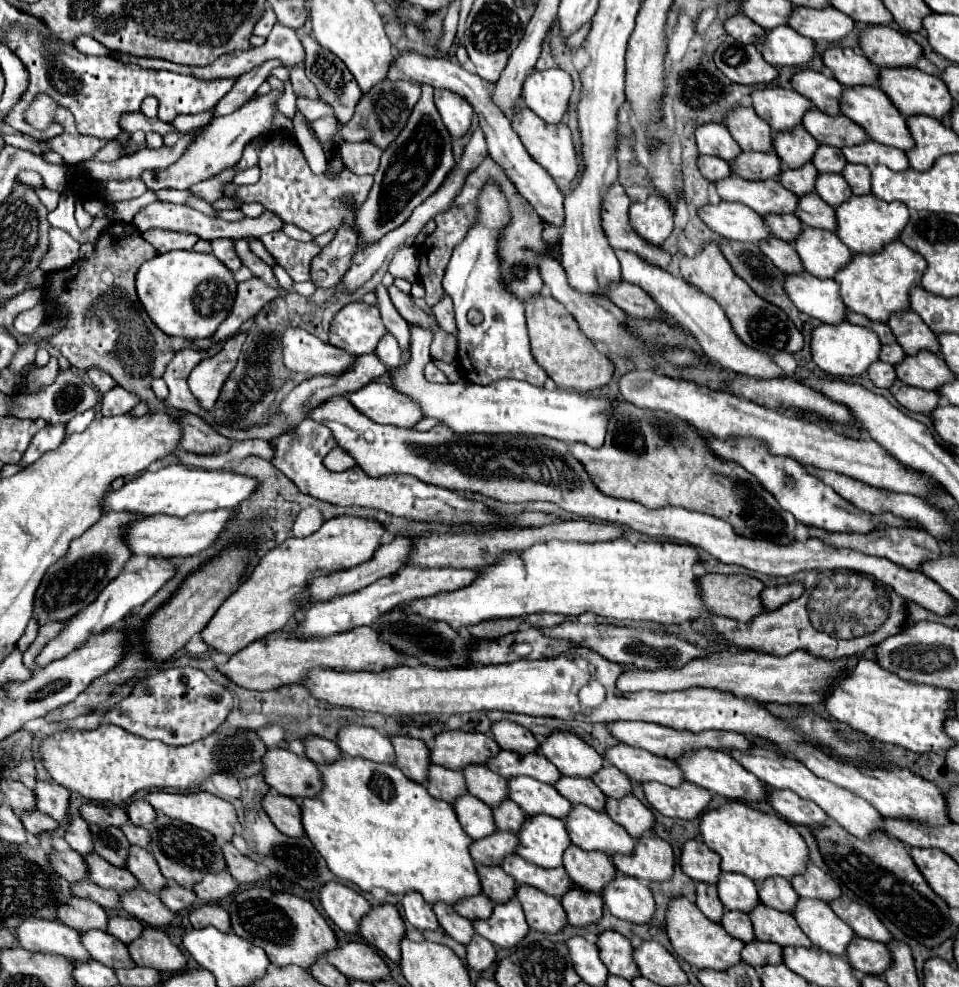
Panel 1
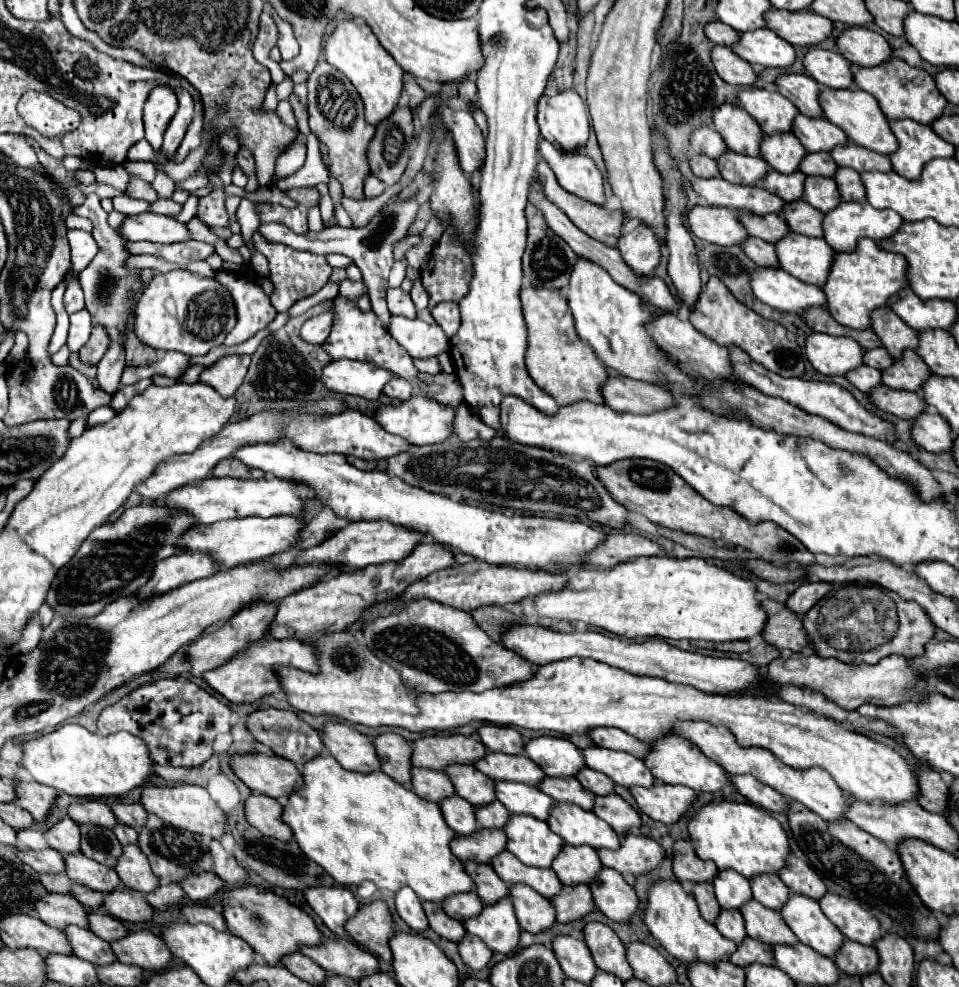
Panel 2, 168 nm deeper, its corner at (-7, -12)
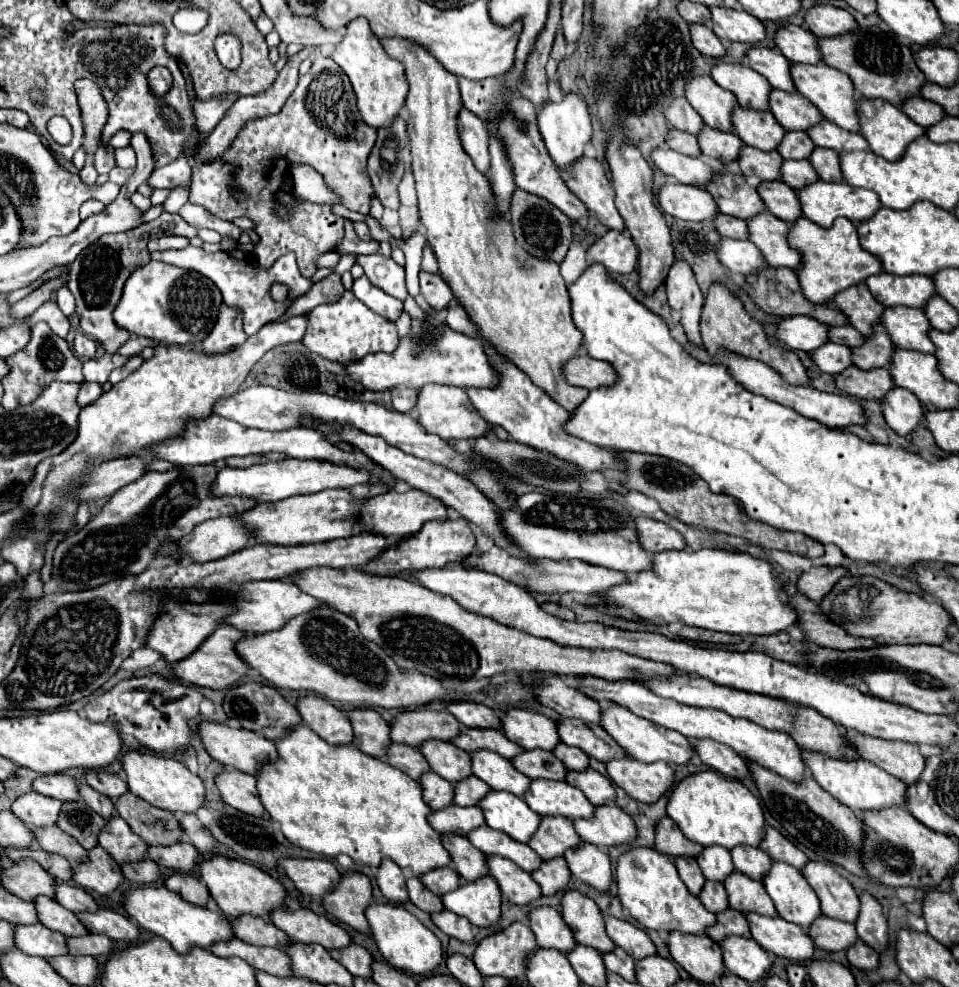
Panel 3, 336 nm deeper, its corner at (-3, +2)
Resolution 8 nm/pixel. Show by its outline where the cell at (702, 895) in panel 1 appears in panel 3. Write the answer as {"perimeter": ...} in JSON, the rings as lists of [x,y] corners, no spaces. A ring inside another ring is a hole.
{"perimeter":[[[678,856],[678,858],[674,858],[674,864],[676,864],[676,870],[678,870],[682,882],[686,884],[686,888],[694,896],[698,896],[700,894],[700,888],[706,882],[706,878],[700,872],[700,866],[696,864],[696,860],[694,858],[688,858],[688,856]]]}

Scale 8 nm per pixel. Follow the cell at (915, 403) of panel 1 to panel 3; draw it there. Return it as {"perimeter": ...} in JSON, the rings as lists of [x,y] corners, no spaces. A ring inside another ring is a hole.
{"perimeter":[[[850,366],[836,376],[836,388],[844,394],[866,398],[866,400],[882,400],[888,390],[894,388],[886,368],[860,370]]]}

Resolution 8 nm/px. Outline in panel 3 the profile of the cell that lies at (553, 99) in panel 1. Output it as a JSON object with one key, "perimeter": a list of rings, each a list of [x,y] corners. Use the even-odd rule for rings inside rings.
{"perimeter":[[[564,94],[562,102],[544,104],[544,108],[538,110],[538,128],[540,128],[540,134],[548,148],[548,154],[554,160],[558,170],[566,170],[576,160],[580,160],[584,156],[584,146],[592,138],[590,116],[588,116],[588,110],[584,108],[584,102],[580,100],[578,94]]]}

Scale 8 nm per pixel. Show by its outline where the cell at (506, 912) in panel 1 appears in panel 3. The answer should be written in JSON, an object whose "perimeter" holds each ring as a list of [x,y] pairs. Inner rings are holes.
{"perimeter":[[[492,876],[464,882],[456,890],[442,896],[446,910],[466,916],[474,926],[492,926],[500,918],[500,888]]]}

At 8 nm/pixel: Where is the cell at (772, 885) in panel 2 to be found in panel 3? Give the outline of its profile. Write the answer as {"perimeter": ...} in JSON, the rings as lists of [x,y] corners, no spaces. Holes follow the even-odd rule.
{"perimeter":[[[736,846],[732,848],[732,862],[734,868],[744,872],[746,876],[754,878],[754,880],[762,880],[764,872],[768,872],[772,860],[768,858],[768,854],[760,848],[748,848],[748,846]]]}

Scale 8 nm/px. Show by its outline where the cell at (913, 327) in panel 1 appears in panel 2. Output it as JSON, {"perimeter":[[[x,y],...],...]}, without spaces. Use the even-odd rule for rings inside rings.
{"perimeter":[[[878,308],[872,312],[872,330],[878,334],[894,360],[902,358],[904,350],[918,348],[918,332],[908,328],[908,324],[888,308]]]}

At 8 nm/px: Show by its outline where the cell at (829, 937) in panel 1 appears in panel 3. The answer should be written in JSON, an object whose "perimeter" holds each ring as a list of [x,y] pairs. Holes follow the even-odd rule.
{"perimeter":[[[772,862],[762,884],[772,898],[778,914],[792,924],[808,928],[812,920],[820,914],[820,902],[816,892],[804,880],[802,872],[794,866]]]}

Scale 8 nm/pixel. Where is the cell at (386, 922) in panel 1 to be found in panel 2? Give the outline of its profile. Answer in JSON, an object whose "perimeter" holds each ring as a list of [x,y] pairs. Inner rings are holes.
{"perimeter":[[[378,900],[372,904],[362,904],[358,914],[346,922],[346,930],[356,944],[376,954],[384,962],[392,962],[390,938],[396,930],[386,902]]]}

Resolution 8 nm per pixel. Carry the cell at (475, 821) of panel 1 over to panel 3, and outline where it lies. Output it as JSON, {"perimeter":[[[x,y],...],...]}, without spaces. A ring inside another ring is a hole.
{"perimeter":[[[426,772],[426,776],[420,778],[418,784],[422,786],[424,802],[432,810],[440,810],[440,808],[452,804],[452,784],[446,782],[446,780],[442,780],[434,772]]]}

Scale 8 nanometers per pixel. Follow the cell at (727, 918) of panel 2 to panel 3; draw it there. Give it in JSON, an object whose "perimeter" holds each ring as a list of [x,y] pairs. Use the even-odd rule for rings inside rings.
{"perimeter":[[[706,880],[706,884],[702,886],[702,890],[698,894],[698,900],[704,904],[704,908],[708,908],[714,914],[728,908],[728,896],[726,896],[726,890],[720,882]]]}

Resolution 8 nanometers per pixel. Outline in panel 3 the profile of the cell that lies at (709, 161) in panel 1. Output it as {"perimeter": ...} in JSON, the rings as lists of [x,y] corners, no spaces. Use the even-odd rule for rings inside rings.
{"perimeter":[[[672,128],[666,134],[666,146],[684,154],[684,156],[698,156],[700,154],[700,146],[696,142],[696,136],[692,136],[688,132],[680,132],[676,128]]]}

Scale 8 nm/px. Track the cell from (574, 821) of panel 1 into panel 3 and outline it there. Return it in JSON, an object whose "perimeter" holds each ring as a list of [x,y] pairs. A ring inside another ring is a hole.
{"perimeter":[[[532,780],[524,802],[540,816],[564,816],[570,820],[590,818],[594,806],[588,798],[574,786],[554,780]]]}

